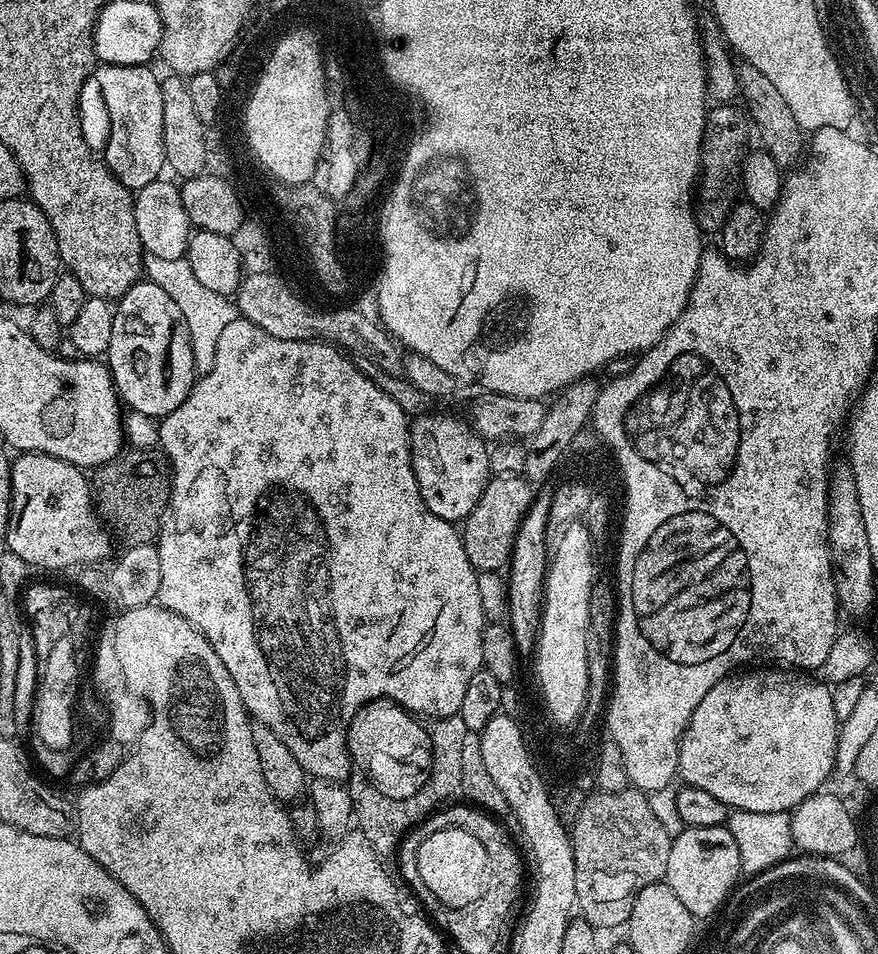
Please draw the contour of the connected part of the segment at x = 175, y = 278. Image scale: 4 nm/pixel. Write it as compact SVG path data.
M144 256L143 275L154 286L158 286L182 310L186 318L186 330L190 330L190 350L194 350L194 366L197 373L203 374L214 370L214 354L218 350L218 337L225 332L226 326L238 318L237 307L229 297L214 294L207 286L198 282L190 262L186 258L154 258Z

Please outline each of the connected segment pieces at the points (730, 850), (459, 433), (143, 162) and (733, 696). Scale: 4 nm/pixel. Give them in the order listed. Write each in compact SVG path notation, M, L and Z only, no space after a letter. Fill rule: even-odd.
M719 824L685 828L672 837L663 883L668 884L674 894L678 894L682 906L686 906L692 916L703 918L714 915L716 911L719 913L737 887L741 876L738 842L734 842L734 834L727 826Z
M434 410L417 416L411 421L410 442L412 443L412 469L426 506L438 518L463 522L470 514L470 510L474 510L482 490L490 479L489 445L481 439L467 419L459 420L456 416L447 416L444 412L434 412Z
M101 63L94 72L94 84L100 87L100 96L104 99L104 108L108 111L108 145L104 148L102 159L108 169L115 174L118 182L130 190L139 190L150 182L161 179L165 171L164 147L162 146L162 90L161 77L152 73L151 67L135 64L122 66L121 64Z
M744 670L739 674L729 674L714 685L710 690L710 694L706 694L706 698L702 698L702 702L698 702L698 706L692 711L692 717L688 719L688 725L684 731L684 737L680 740L680 753L678 754L678 776L687 787L697 788L698 790L706 790L710 794L714 794L714 798L718 798L722 803L727 804L729 809L739 810L742 812L787 812L791 813L792 809L801 804L808 796L814 795L825 787L824 784L828 780L828 775L833 775L836 766L836 734L838 731L838 723L834 714L834 702L832 701L832 688L827 683L821 682L819 679L811 680L811 675L797 674L792 670L784 670L780 672L748 672L752 670Z

